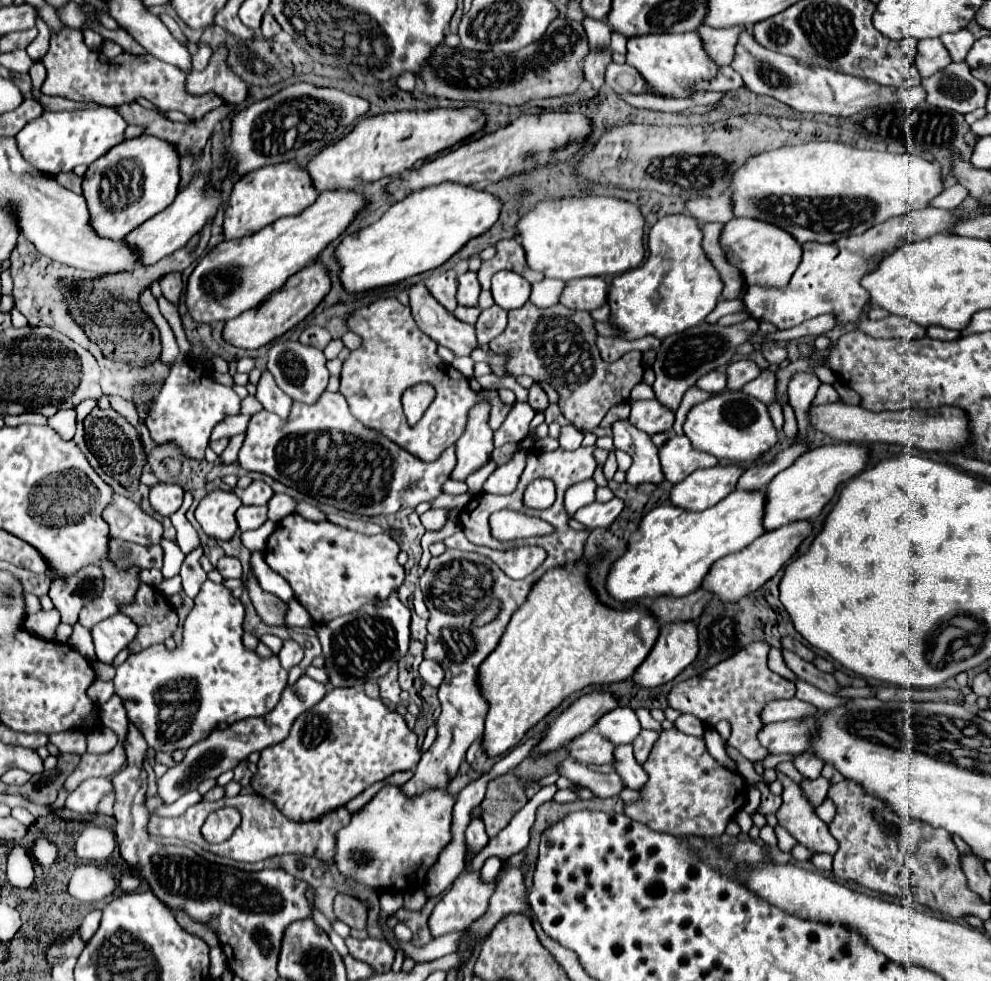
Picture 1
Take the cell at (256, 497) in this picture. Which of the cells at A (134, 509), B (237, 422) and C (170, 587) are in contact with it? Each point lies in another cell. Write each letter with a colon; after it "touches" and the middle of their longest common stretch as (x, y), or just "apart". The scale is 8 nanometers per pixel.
A: apart
B: apart
C: apart

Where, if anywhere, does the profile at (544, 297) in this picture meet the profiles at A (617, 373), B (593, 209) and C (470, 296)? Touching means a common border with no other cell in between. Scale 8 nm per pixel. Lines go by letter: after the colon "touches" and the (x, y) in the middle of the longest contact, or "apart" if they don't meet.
A: touches (542, 307)
B: touches (554, 278)
C: apart

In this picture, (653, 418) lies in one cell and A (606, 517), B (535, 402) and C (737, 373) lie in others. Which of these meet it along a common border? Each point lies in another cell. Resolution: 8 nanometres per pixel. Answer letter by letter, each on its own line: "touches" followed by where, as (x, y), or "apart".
A: apart
B: apart
C: apart

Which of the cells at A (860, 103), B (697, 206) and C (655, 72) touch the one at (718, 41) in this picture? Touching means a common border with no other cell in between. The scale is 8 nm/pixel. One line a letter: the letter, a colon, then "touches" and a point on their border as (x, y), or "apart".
A: touches (735, 45)
B: apart
C: touches (706, 51)

